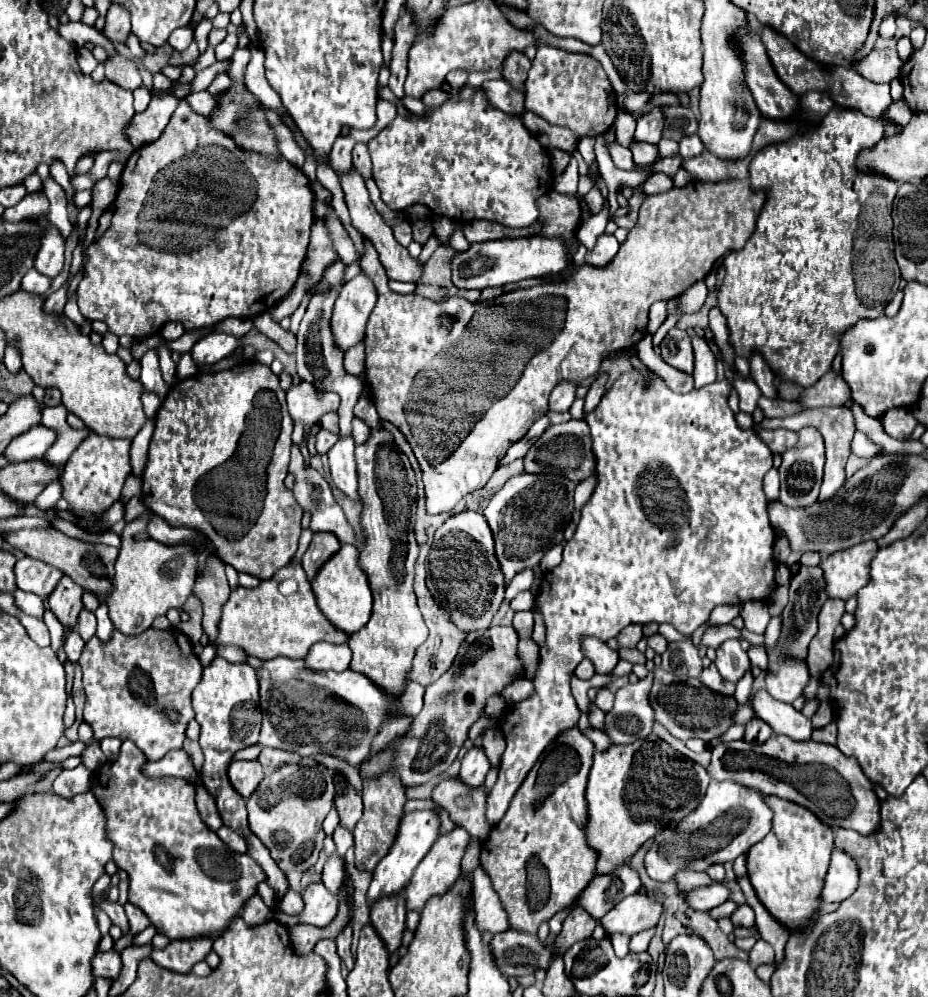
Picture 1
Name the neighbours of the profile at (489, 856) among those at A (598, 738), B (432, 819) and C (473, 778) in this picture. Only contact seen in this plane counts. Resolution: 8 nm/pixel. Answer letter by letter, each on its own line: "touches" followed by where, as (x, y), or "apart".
A: touches (591, 741)
B: apart
C: apart

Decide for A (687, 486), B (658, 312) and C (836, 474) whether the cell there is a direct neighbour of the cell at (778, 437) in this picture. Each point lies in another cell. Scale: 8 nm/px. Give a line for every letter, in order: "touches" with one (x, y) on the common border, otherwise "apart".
A: touches (765, 443)
B: apart
C: touches (778, 428)

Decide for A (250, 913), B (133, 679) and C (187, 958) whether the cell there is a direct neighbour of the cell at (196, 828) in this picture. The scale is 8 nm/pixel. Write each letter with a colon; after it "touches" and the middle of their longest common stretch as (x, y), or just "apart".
A: touches (246, 901)
B: touches (138, 748)
C: touches (192, 938)

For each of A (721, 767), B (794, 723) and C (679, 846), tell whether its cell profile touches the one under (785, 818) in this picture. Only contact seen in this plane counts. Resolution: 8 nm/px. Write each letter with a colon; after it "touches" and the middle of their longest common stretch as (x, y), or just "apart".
A: touches (801, 807)
B: apart
C: touches (770, 825)

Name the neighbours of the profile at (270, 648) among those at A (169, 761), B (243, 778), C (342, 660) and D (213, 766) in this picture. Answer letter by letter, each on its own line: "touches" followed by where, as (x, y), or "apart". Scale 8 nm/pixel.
A: apart
B: apart
C: touches (323, 641)
D: touches (211, 660)

